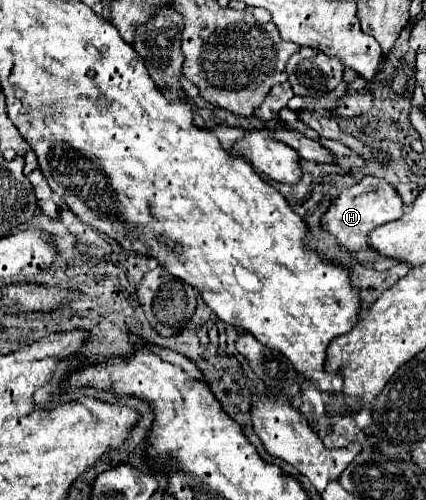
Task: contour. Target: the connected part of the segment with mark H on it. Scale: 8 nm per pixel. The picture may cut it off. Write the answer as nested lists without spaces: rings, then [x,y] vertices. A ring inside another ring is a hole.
[[[363,177],[357,187],[341,191],[341,195],[333,199],[333,203],[329,205],[327,213],[320,219],[320,223],[327,233],[337,238],[341,247],[345,247],[357,255],[357,261],[363,267],[375,269],[375,271],[387,271],[393,265],[397,265],[397,261],[381,257],[377,251],[369,249],[369,233],[387,221],[399,219],[399,215],[403,215],[403,201],[401,201],[399,193],[391,185],[387,185],[387,181],[383,181],[383,179]]]

